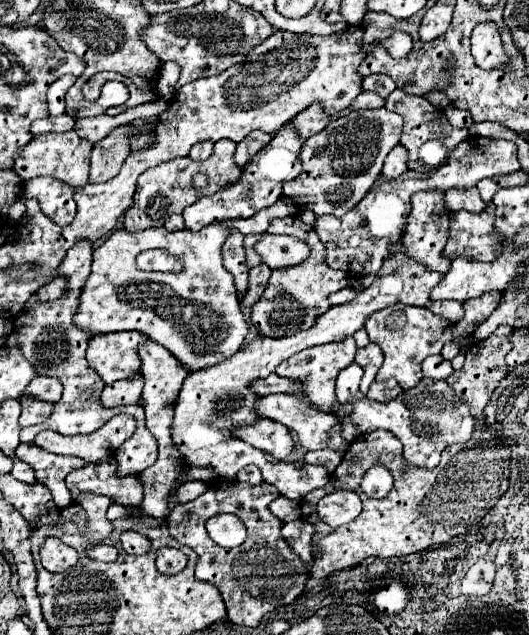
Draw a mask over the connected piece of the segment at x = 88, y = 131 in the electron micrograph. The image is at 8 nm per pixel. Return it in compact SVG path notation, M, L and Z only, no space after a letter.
M133 108L125 110L119 116L107 116L107 114L103 114L103 116L93 116L93 118L79 118L75 122L75 132L79 134L79 138L95 144L101 138L105 138L113 128L117 128L121 124L129 124L133 120L135 120Z

